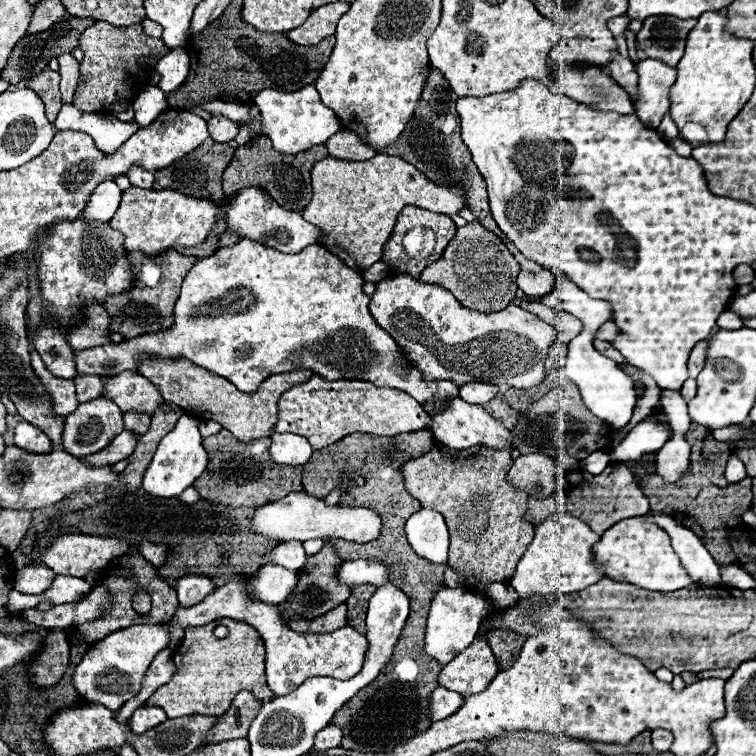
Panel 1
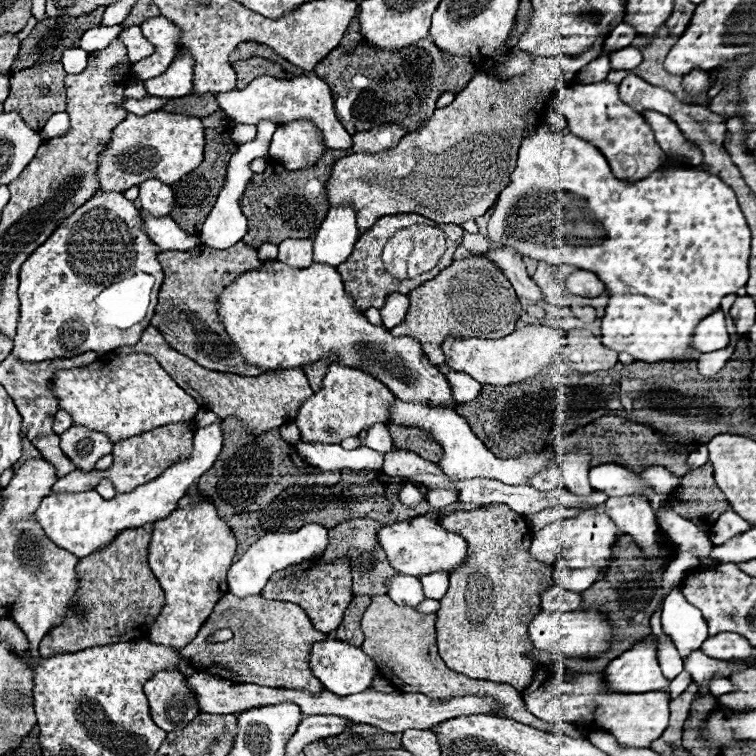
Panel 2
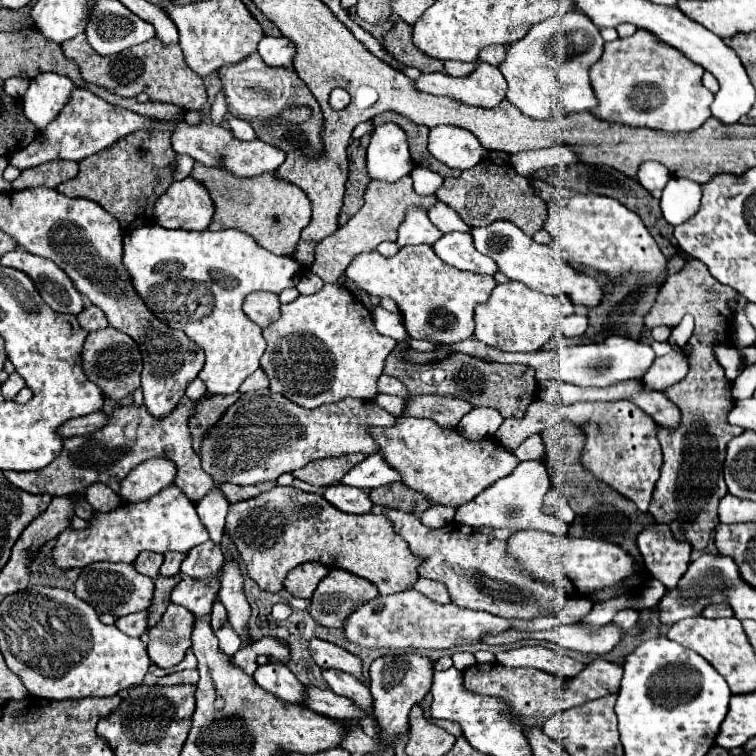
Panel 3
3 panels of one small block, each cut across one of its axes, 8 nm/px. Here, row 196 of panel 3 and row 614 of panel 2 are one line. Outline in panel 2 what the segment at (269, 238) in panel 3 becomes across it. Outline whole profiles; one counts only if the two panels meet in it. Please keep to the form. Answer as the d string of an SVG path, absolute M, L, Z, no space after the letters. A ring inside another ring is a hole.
M226 594L202 624L196 638L180 650L180 656L192 660L198 670L214 672L236 684L256 682L258 686L308 690L308 694L316 696L324 692L324 686L312 674L308 654L312 650L312 642L318 642L320 638L326 638L326 634L312 626L308 614L298 604L266 600L262 596L238 598L234 594ZM220 628L230 628L234 636L228 642L208 644L206 638Z

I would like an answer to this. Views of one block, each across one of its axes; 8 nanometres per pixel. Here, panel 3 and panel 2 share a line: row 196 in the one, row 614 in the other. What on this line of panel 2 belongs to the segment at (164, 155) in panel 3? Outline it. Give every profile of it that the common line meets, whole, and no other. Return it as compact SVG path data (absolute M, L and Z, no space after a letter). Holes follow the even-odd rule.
M144 524L142 528L126 530L122 532L108 548L94 552L92 556L86 556L78 562L76 570L80 574L80 588L76 592L74 604L78 604L78 610L72 610L66 618L66 622L58 628L52 628L42 642L38 644L38 652L42 658L56 656L56 654L72 654L80 652L92 646L108 646L118 642L130 642L130 640L144 640L148 636L150 624L158 618L160 610L164 608L164 592L158 584L158 578L148 568L148 548L152 538L154 524Z

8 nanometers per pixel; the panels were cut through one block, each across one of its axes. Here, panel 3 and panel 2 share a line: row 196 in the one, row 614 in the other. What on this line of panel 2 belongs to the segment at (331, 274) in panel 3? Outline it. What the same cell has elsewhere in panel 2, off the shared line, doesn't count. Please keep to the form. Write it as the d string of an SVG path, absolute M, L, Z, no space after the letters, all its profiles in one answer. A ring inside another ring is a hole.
M372 596L370 606L366 608L366 614L362 616L362 632L364 632L364 644L362 650L372 656L378 664L380 674L390 680L394 686L402 688L402 692L420 692L428 698L456 698L456 696L490 696L496 702L504 704L504 714L512 720L518 720L522 724L530 724L542 732L564 732L574 738L582 738L582 734L567 722L560 724L548 724L536 720L532 714L526 712L524 702L520 700L520 692L506 684L496 684L488 680L472 680L464 674L452 672L442 658L438 656L436 648L436 616L434 614L420 614L414 608L398 606L388 596Z

